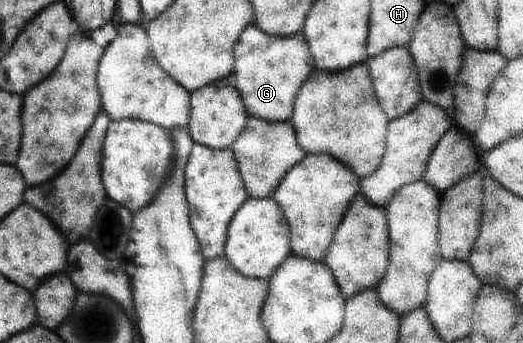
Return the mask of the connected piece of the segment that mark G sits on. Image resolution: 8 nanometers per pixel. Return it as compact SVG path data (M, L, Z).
M257 25L244 33L244 41L236 49L236 79L232 77L231 82L242 95L248 113L266 121L288 121L292 117L294 99L314 67L306 40L303 33L288 37L266 35Z

